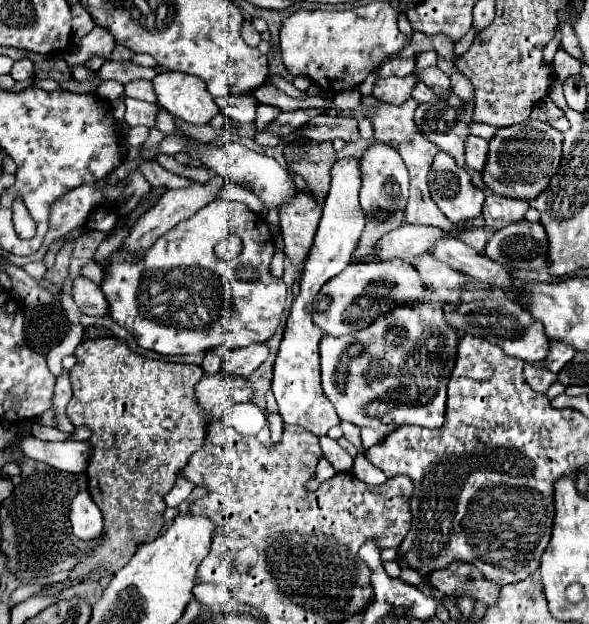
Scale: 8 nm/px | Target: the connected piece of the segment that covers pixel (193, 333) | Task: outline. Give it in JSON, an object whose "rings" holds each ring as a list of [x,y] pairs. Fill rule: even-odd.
{"rings":[[[219,199],[203,207],[191,219],[181,221],[179,225],[169,229],[143,253],[117,249],[103,267],[101,291],[109,303],[109,315],[113,317],[113,321],[125,327],[127,331],[133,331],[133,337],[143,349],[151,349],[161,355],[191,355],[191,353],[209,351],[213,347],[225,347],[229,351],[241,349],[251,343],[265,343],[275,333],[279,317],[285,309],[287,287],[283,279],[273,277],[269,271],[273,253],[275,253],[273,237],[265,219],[261,215],[255,215],[243,203]],[[227,233],[235,233],[243,241],[241,253],[231,261],[219,259],[213,251],[213,247]],[[239,263],[255,265],[259,279],[249,283],[239,281],[235,275]]]}

